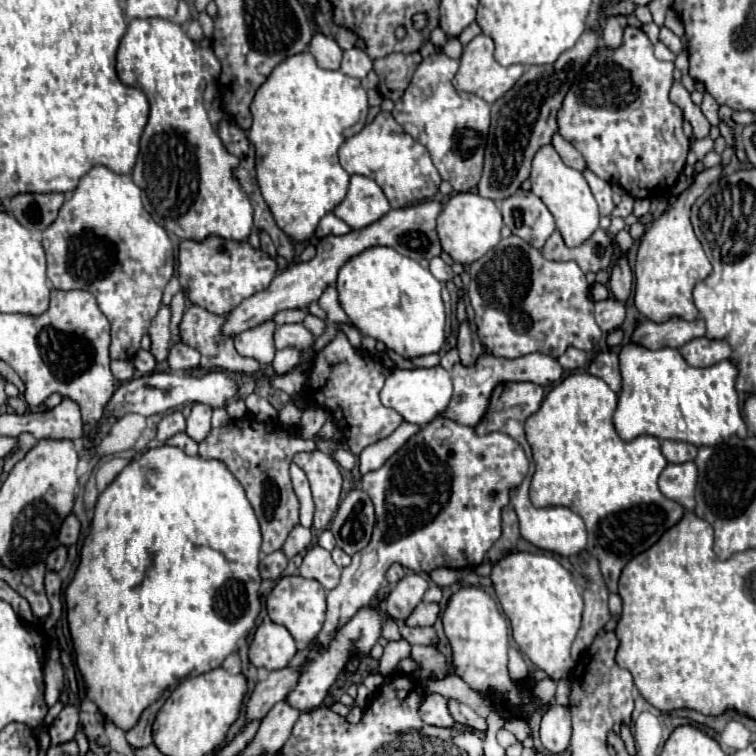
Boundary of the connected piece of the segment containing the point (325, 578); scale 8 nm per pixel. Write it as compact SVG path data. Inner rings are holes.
M312 547L306 555L304 561L300 565L300 575L304 579L316 579L318 583L324 585L326 591L334 589L340 581L340 573L342 569L332 561L330 551L322 549L322 547Z

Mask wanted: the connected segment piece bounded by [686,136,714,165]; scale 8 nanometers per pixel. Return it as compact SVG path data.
M709 136L693 141L690 145L686 163L694 165L695 162L701 161L713 149L713 144L714 141Z

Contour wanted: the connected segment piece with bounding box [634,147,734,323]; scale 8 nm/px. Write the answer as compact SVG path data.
M726 147L724 153L720 155L722 161L718 165L698 173L694 177L694 183L678 195L674 207L652 221L650 229L640 241L636 269L634 269L634 275L636 275L634 303L636 303L636 309L646 319L652 319L654 323L662 323L670 319L672 315L678 315L686 321L694 321L698 317L698 309L692 301L692 289L696 283L704 281L710 275L712 265L690 225L690 207L708 189L708 185L714 183L722 175L722 169L730 163L732 155L734 155L734 147Z

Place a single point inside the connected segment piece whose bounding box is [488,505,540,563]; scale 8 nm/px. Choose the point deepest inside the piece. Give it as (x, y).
(510, 540)

